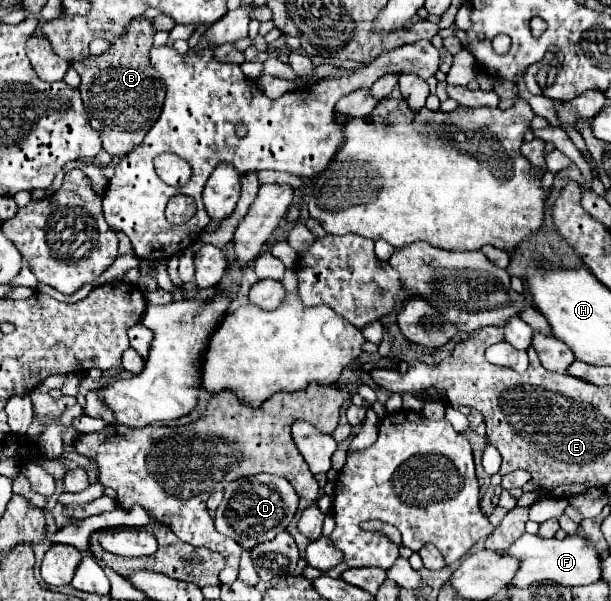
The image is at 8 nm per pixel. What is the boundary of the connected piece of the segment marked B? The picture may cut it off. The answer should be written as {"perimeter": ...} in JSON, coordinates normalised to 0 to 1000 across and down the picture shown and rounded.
{"perimeter":[[[227,28],[214,35],[205,62],[182,72],[169,92],[119,105],[123,118],[133,125],[129,151],[149,211],[165,225],[169,248],[185,261],[201,261],[214,248],[221,248],[264,188],[270,151],[264,135],[257,131],[260,125],[244,105],[250,58],[254,48],[247,45],[247,35]]]}

